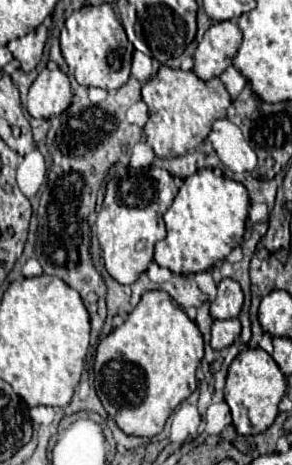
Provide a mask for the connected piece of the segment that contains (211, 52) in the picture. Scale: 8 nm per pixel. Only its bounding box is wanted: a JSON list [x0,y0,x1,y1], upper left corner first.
[194,21,242,79]

